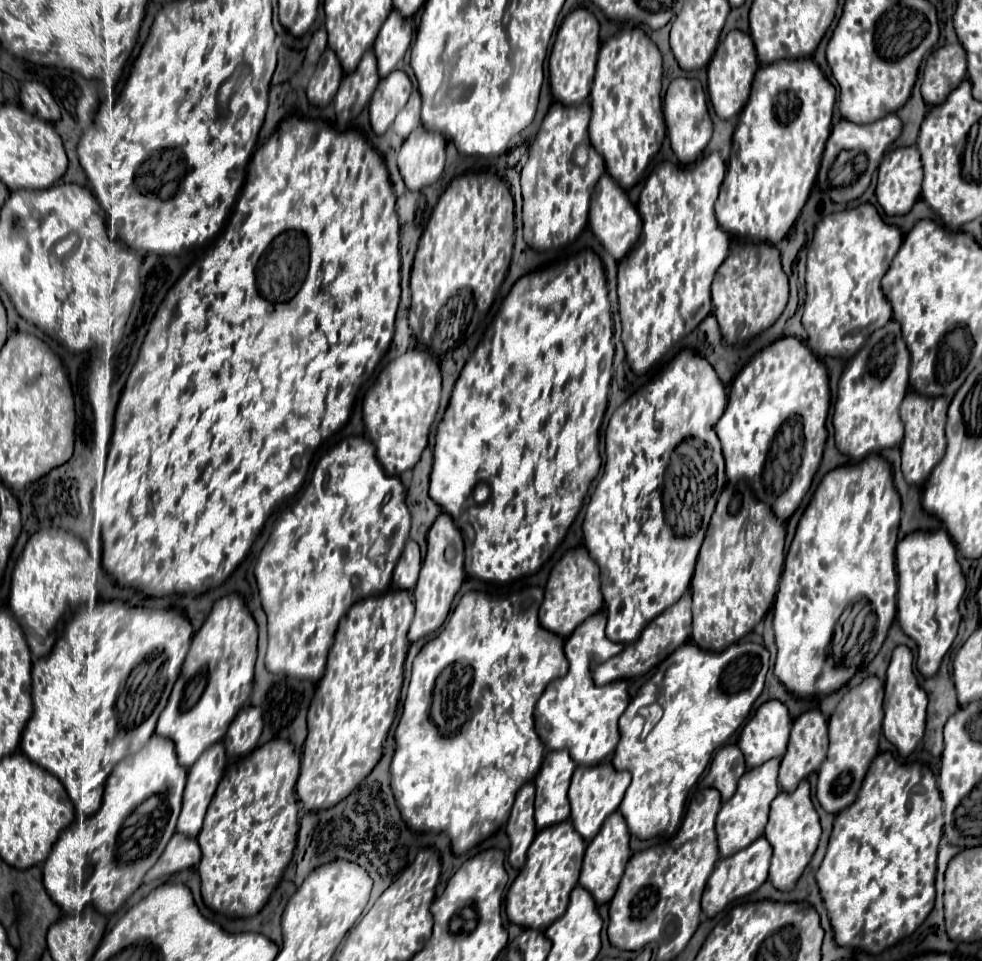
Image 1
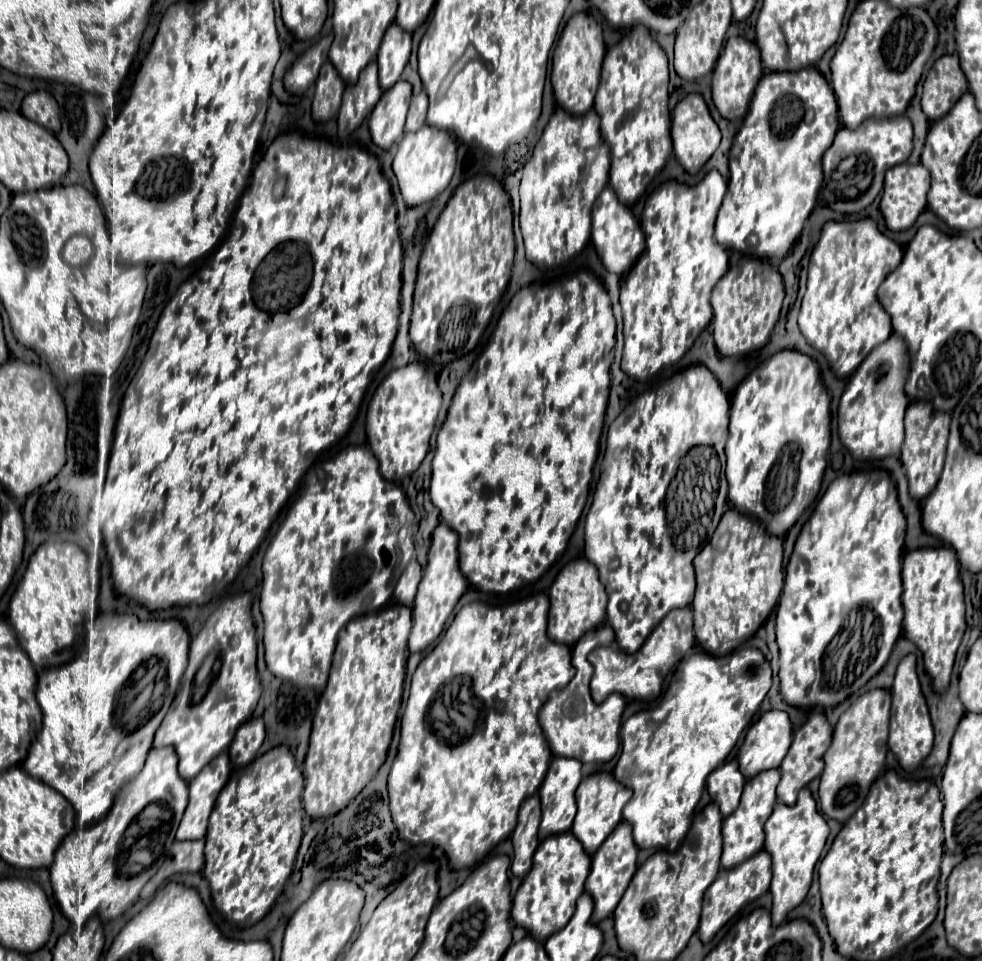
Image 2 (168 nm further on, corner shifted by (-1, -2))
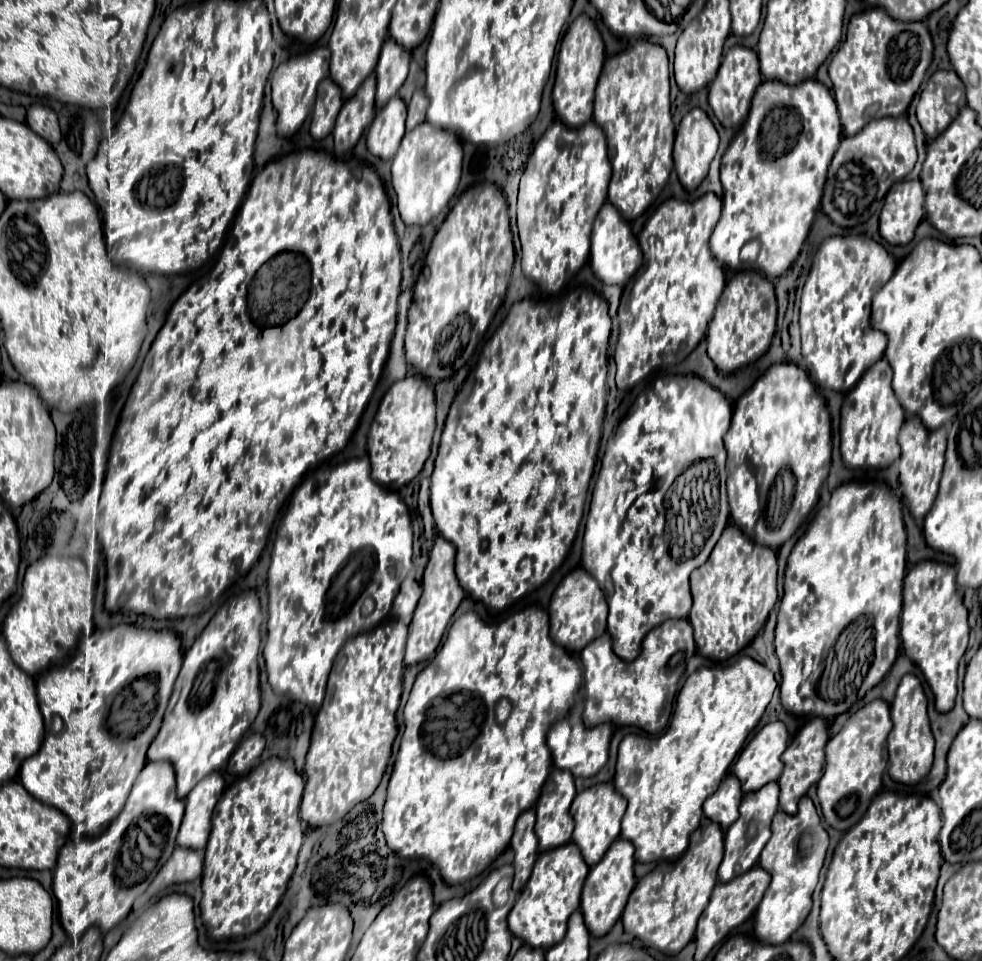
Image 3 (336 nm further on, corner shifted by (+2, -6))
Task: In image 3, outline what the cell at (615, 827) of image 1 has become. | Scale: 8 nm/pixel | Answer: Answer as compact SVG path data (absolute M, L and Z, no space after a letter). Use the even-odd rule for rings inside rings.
M619 837L607 849L603 859L595 867L591 867L585 887L583 887L583 895L581 895L581 913L585 917L585 925L591 935L595 935L595 937L605 935L615 925L615 921L621 917L625 901L627 901L631 889L635 887L633 865L635 865L633 845L631 845L631 841Z

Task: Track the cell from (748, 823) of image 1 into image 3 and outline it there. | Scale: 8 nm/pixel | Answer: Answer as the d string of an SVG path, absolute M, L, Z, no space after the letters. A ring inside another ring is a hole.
M771 781L769 785L763 785L761 789L743 795L743 801L741 801L741 807L739 807L741 817L725 833L725 857L723 857L723 863L719 865L719 881L723 881L723 883L731 881L733 877L749 871L759 861L759 853L771 837L769 825L771 825L773 815L779 809L777 801L779 801L777 781Z

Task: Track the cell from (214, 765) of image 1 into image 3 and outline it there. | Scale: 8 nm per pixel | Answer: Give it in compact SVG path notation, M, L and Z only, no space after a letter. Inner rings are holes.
M213 771L201 785L193 787L193 793L185 797L185 817L177 835L177 845L187 849L203 849L211 831L211 815L215 803L223 793L223 777Z

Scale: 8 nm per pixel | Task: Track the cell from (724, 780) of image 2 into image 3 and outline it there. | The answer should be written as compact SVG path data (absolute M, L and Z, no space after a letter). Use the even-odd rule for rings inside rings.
M727 775L719 789L707 797L703 803L703 813L707 819L717 821L723 829L729 829L733 821L739 817L739 803L741 803L743 791L735 775Z

